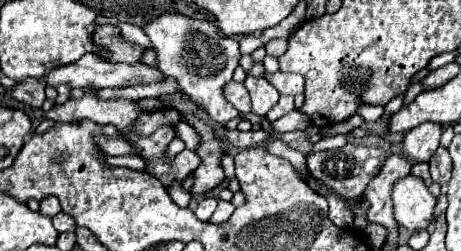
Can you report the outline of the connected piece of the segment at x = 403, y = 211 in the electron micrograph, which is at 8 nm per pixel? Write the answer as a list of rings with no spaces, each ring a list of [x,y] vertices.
[[[406,175],[392,185],[394,217],[410,231],[422,231],[428,227],[436,199],[430,195],[424,181],[416,175]]]

